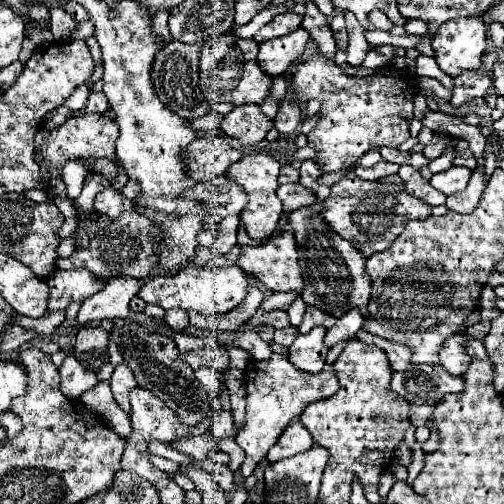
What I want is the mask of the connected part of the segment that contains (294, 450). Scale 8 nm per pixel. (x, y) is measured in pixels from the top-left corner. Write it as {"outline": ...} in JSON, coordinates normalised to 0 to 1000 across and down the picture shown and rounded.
{"outline":[[[577,837],[573,853],[565,853],[565,861],[558,861],[558,869],[550,873],[550,881],[530,897],[526,917],[542,921],[550,913],[585,905],[593,897],[605,897],[621,885],[621,873],[613,869],[609,853],[597,845],[597,837]]]}

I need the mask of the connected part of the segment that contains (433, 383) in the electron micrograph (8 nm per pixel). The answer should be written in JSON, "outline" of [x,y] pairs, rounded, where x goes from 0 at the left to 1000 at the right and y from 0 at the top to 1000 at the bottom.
{"outline":[[[812,726],[808,734],[796,738],[780,738],[780,778],[792,782],[796,790],[804,790],[815,802],[851,802],[863,806],[883,782],[907,782],[915,778],[923,766],[915,746],[891,746],[887,734],[879,734],[879,726]]]}

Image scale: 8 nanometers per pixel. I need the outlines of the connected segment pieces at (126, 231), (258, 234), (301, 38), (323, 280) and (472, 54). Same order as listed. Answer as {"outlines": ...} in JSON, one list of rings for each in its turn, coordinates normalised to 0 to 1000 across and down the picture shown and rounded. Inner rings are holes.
{"outlines":[[[[220,369],[188,389],[188,421],[220,433],[220,444],[208,456],[200,456],[169,496],[153,496],[129,516],[117,512],[113,532],[117,536],[177,532],[196,552],[224,552],[228,544],[256,544],[264,552],[296,552],[300,536],[312,528],[312,516],[315,516],[304,468],[315,468],[319,456],[312,456],[288,429],[276,429],[264,405],[244,385],[228,385]]],[[[494,306],[482,317],[458,325],[454,337],[450,337],[450,349],[462,353],[482,373],[482,381],[494,389],[494,401],[478,421],[478,440],[482,440],[490,468],[502,472],[502,476],[522,476],[522,472],[538,468],[550,452],[554,433],[558,433],[558,421],[562,421],[558,397],[546,385],[554,333],[558,333],[558,325],[530,306]]],[[[593,56],[581,67],[569,67],[565,75],[542,75],[518,83],[510,111],[514,135],[542,155],[565,147],[581,127],[597,123],[597,107],[605,99],[609,79],[613,67],[601,56]]],[[[637,401],[569,425],[589,472],[593,528],[605,552],[605,575],[597,579],[597,591],[609,607],[625,607],[661,631],[673,631],[673,607],[708,611],[724,631],[732,631],[728,603],[736,591],[736,552],[724,540],[724,512],[716,500],[700,496],[700,488],[692,488],[692,480],[685,480],[673,464],[661,464],[661,456],[653,456],[637,433],[621,433],[633,413]]],[[[903,36],[883,44],[883,52],[875,52],[867,60],[867,67],[855,79],[859,103],[863,103],[863,119],[871,127],[871,135],[903,155],[923,139],[950,139],[954,131],[954,111],[966,95],[966,48],[958,44],[958,36]]]]}

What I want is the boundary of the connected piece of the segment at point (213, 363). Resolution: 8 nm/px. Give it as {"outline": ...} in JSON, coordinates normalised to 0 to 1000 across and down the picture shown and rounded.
{"outline":[[[399,690],[399,694],[383,694],[363,702],[359,710],[367,710],[367,718],[375,718],[375,726],[383,726],[383,734],[391,734],[395,726],[415,726],[431,738],[442,738],[442,730],[454,722],[454,702],[450,690]]]}

